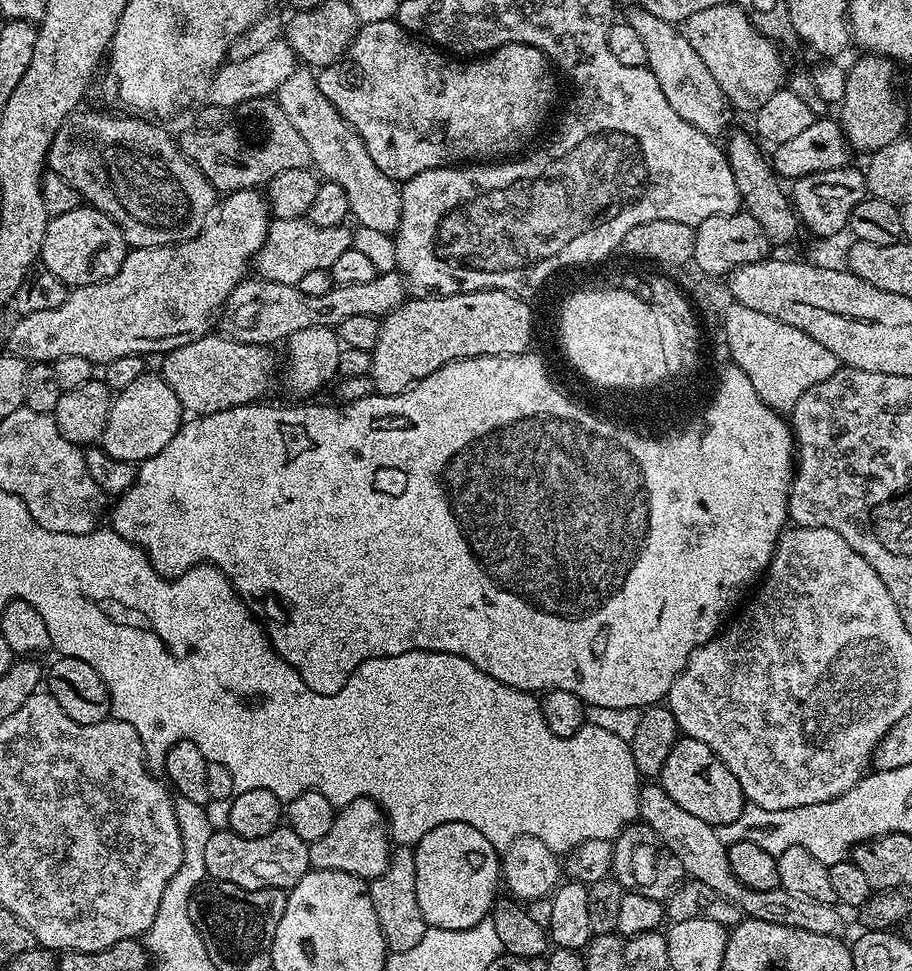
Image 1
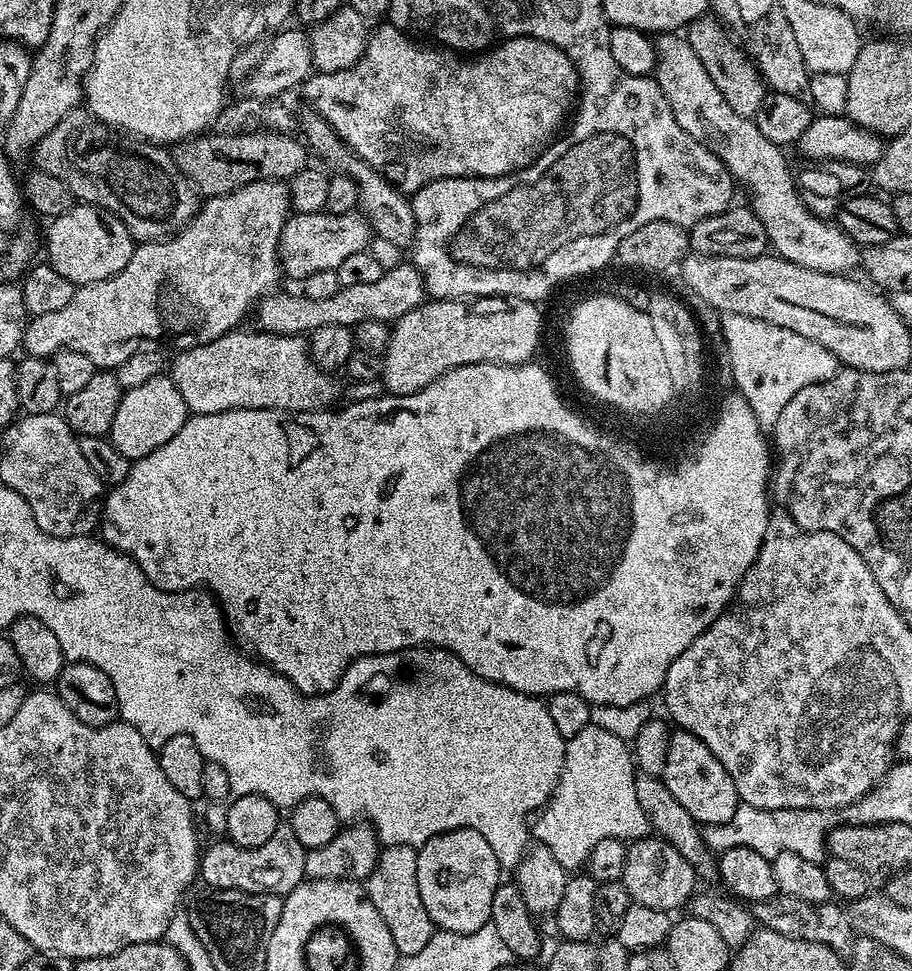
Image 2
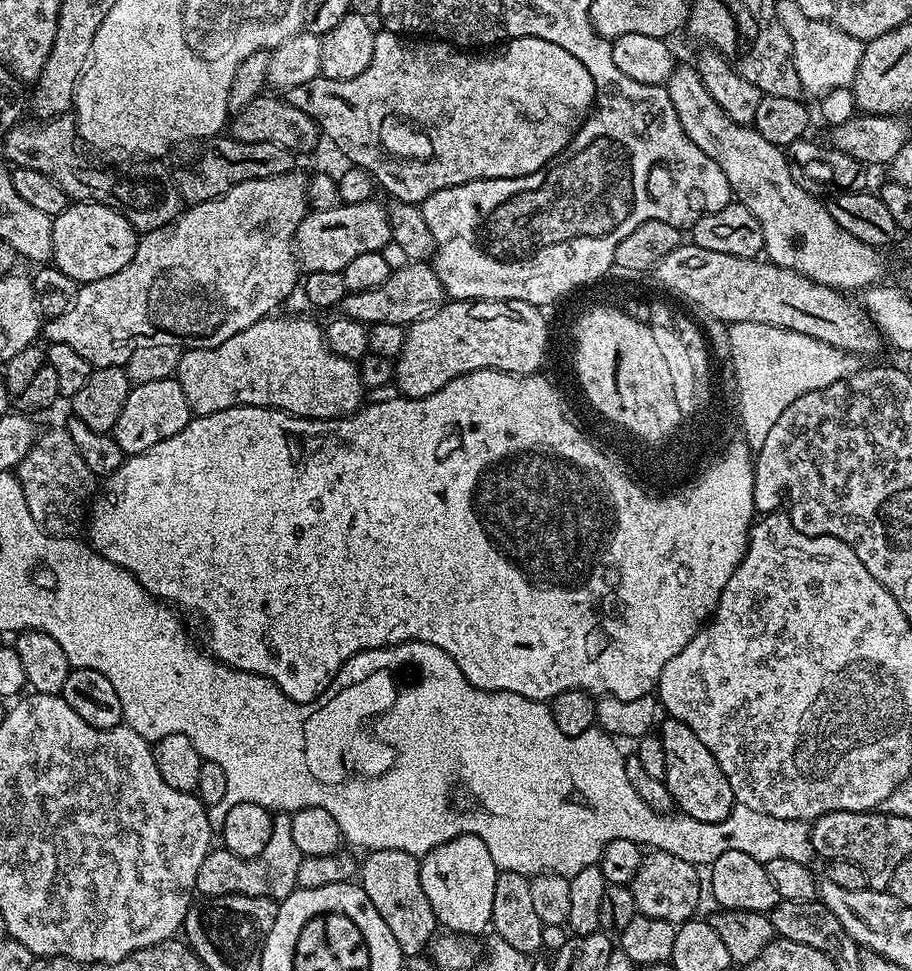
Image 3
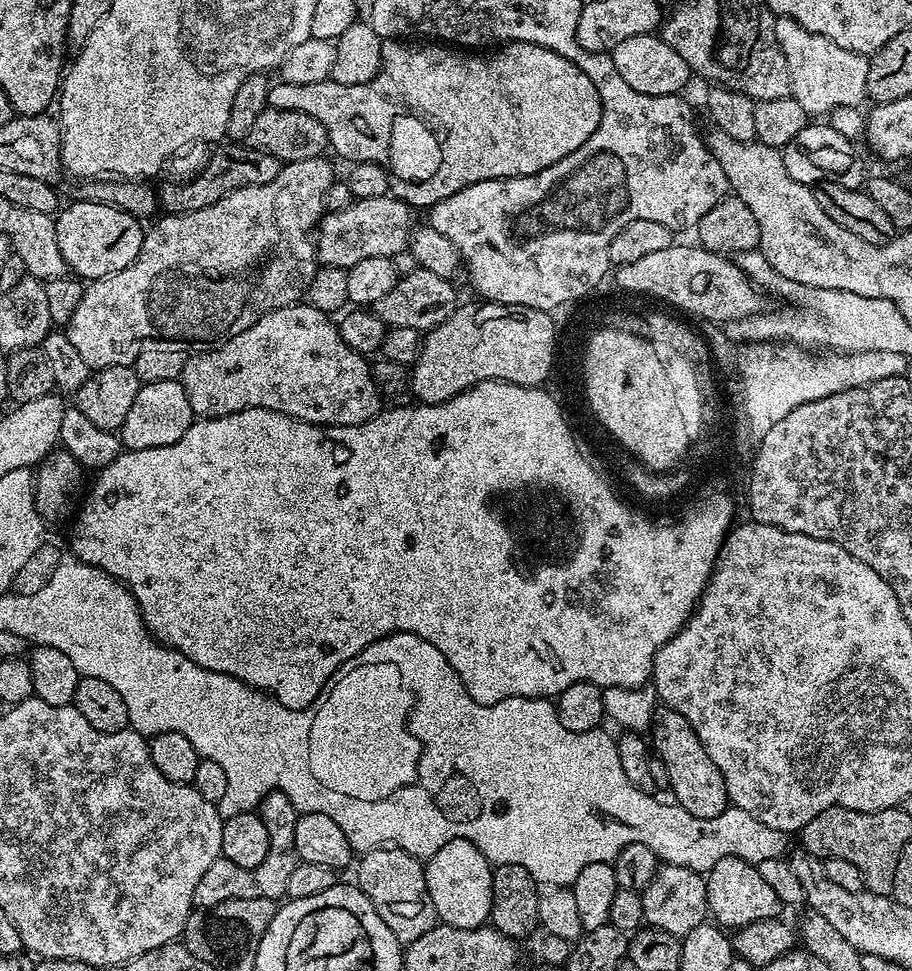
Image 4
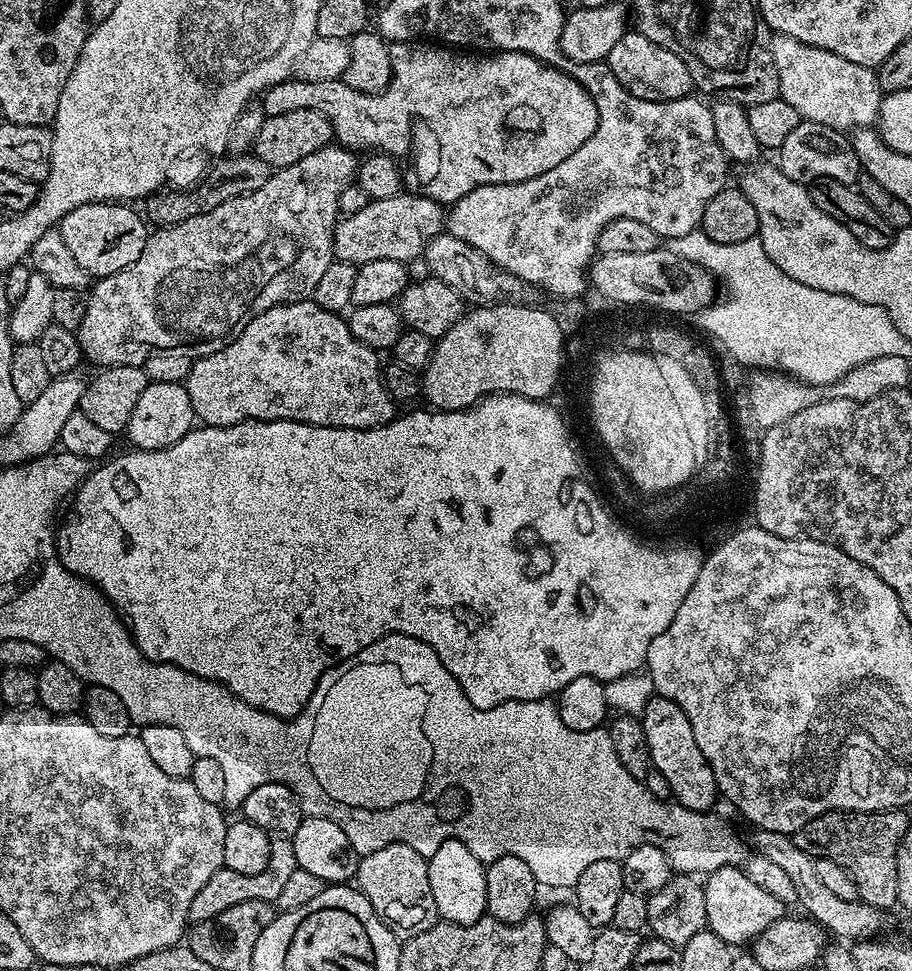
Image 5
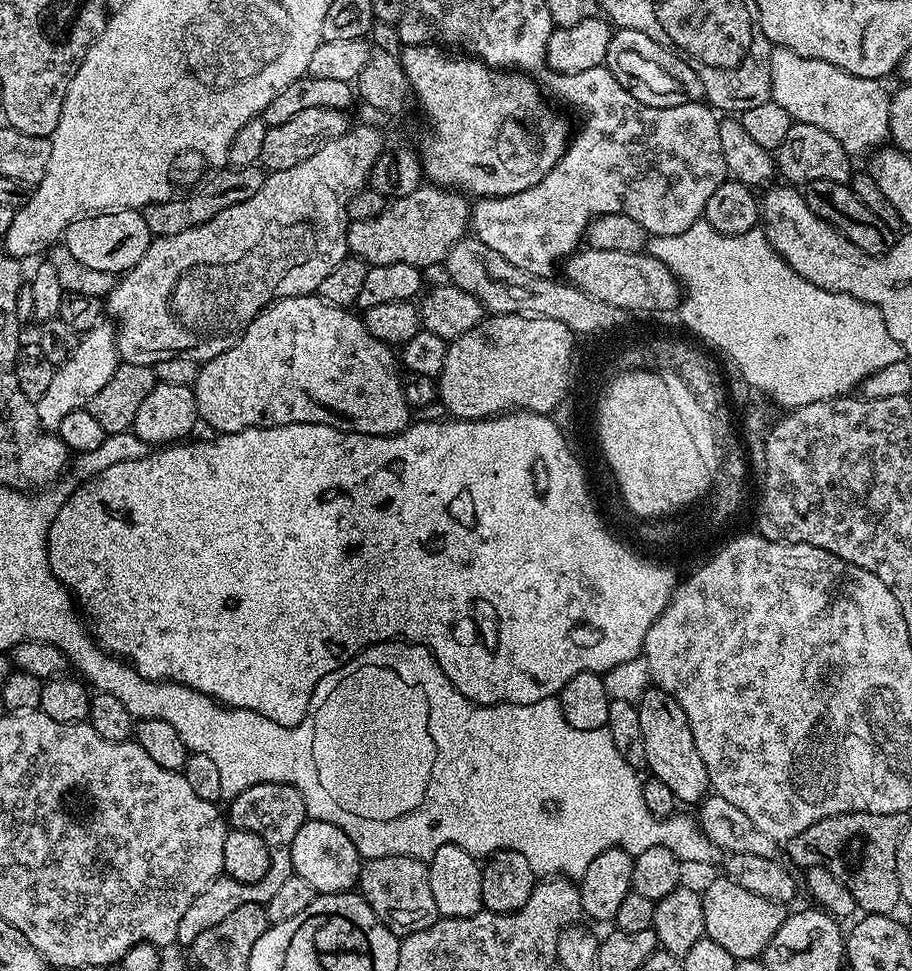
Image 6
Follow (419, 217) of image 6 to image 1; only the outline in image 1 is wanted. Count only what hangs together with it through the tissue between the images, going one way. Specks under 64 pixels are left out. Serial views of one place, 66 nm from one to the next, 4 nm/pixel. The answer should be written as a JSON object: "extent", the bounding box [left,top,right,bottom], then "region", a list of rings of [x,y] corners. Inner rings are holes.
{"extent":[254,218,353,284],"region":[[[307,218],[299,220],[273,219],[262,242],[262,250],[256,255],[254,268],[259,279],[294,284],[313,270],[331,270],[334,262],[346,249],[352,247],[353,229],[344,224],[338,226],[314,226]]]}

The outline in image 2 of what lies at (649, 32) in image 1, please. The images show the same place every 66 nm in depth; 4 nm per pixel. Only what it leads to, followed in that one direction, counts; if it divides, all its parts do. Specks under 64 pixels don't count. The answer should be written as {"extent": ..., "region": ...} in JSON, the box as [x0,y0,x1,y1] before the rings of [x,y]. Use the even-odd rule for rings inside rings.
{"extent":[654,35,862,276],"region":[[[657,35],[654,47],[656,50],[654,79],[656,85],[662,90],[666,102],[670,102],[670,110],[674,114],[678,126],[682,126],[682,130],[686,130],[686,134],[690,134],[690,138],[694,138],[702,146],[706,146],[706,150],[713,152],[728,167],[733,181],[739,187],[741,184],[752,195],[750,207],[762,222],[762,226],[766,226],[771,251],[784,260],[794,262],[798,266],[806,266],[810,270],[818,270],[835,276],[855,273],[855,268],[859,269],[862,264],[861,245],[851,240],[840,228],[839,223],[829,222],[822,216],[815,216],[804,205],[804,198],[798,191],[793,169],[788,169],[788,160],[784,157],[785,149],[779,144],[770,142],[770,138],[765,138],[762,130],[758,130],[753,117],[736,113],[731,108],[730,102],[726,102],[726,98],[722,98],[718,86],[714,86],[710,74],[706,74],[706,66],[702,66],[702,58],[698,58],[698,54],[694,54],[694,50],[683,35]]]}

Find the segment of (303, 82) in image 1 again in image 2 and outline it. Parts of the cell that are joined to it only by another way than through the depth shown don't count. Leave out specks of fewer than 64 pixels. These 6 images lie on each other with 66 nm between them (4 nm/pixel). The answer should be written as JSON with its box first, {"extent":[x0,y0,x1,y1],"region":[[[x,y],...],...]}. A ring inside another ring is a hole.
{"extent":[298,110,416,250],"region":[[[311,110],[305,111],[305,113],[304,117],[302,115],[299,117],[298,128],[299,131],[304,131],[305,137],[303,136],[303,139],[306,141],[307,147],[315,155],[317,152],[322,159],[329,160],[336,167],[333,169],[349,176],[358,186],[358,198],[360,199],[358,208],[368,220],[373,233],[380,238],[385,238],[386,242],[391,242],[402,250],[409,249],[415,243],[416,236],[416,219],[411,199],[405,193],[398,191],[386,177],[375,172],[366,162],[353,156],[348,145],[338,138],[336,131],[318,113]]]}

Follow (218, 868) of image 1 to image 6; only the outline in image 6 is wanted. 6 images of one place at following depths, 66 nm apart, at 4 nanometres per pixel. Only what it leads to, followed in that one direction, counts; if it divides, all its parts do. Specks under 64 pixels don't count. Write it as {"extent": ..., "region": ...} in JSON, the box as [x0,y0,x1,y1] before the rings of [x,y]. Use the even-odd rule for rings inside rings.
{"extent":[176,782,306,946],"region":[[[266,782],[265,784],[250,786],[230,800],[228,812],[226,808],[226,820],[232,828],[250,830],[258,834],[266,842],[270,850],[270,870],[266,870],[266,878],[262,882],[253,884],[243,884],[234,882],[234,878],[221,875],[194,902],[190,902],[186,914],[182,914],[182,922],[178,922],[178,934],[176,944],[190,946],[198,934],[210,930],[210,926],[215,926],[218,922],[223,922],[228,915],[238,906],[247,904],[267,905],[270,898],[274,898],[274,893],[286,883],[286,878],[293,876],[292,870],[292,847],[294,846],[294,834],[304,825],[306,819],[302,794],[292,785],[275,784]]]}

